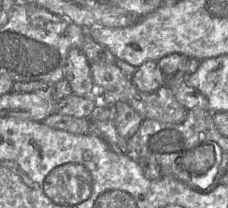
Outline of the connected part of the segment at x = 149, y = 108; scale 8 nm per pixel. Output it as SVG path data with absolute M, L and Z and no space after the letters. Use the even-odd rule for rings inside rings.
M133 83L125 88L125 102L144 119L157 120L162 123L180 124L188 113L173 95L170 88L163 85L154 92L138 90Z

